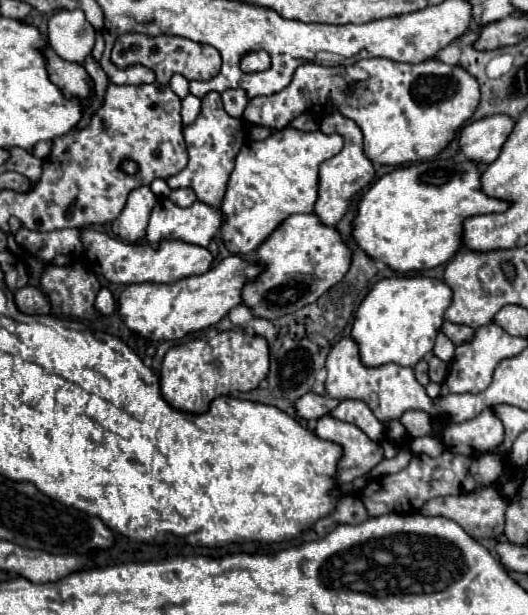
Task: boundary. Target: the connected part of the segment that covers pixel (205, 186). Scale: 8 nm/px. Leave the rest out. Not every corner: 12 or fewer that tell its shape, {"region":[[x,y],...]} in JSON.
{"region":[[220,93],[184,127],[188,165],[166,179],[220,209],[246,125]]}

